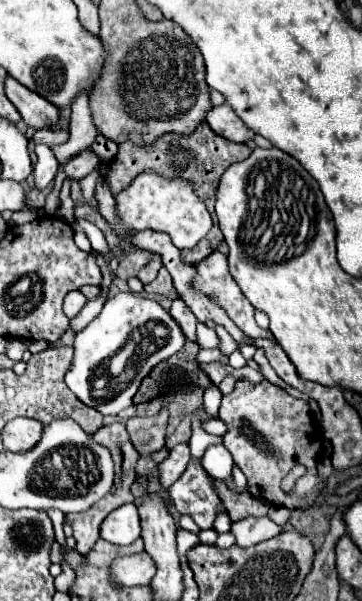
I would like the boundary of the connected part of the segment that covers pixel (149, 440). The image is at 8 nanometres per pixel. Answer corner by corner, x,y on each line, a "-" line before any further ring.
162,409
154,417
128,419
126,421
130,441
138,449
140,455
150,455
152,451
158,451
164,447
166,423
168,423
168,411
166,409

